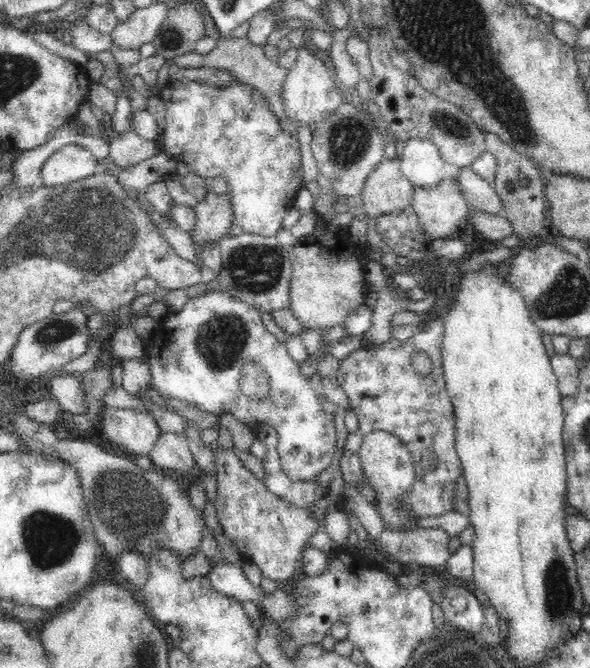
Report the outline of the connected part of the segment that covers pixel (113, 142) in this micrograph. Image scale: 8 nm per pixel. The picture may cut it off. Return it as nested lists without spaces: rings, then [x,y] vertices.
[[[135,127],[131,131],[128,128],[122,134],[109,137],[108,143],[108,157],[120,168],[136,166],[140,160],[146,160],[148,156],[150,156],[150,154],[146,152],[146,148],[142,148],[144,140],[138,136]]]

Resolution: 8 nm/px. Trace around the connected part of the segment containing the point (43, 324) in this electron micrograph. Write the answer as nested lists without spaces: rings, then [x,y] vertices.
[[[75,304],[68,313],[52,313],[48,318],[27,326],[20,333],[6,362],[6,368],[10,370],[10,374],[22,380],[36,380],[36,378],[48,376],[50,372],[56,373],[56,370],[66,366],[70,360],[82,356],[87,351],[90,340],[86,331],[87,318]]]

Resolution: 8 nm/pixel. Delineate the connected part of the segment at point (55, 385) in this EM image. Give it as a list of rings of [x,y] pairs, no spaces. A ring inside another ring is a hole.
[[[56,374],[49,382],[49,391],[61,410],[74,415],[88,414],[85,393],[73,374]]]

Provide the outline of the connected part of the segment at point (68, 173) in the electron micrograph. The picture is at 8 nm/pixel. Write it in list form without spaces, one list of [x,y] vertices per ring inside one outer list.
[[[74,143],[51,154],[41,168],[42,185],[60,185],[95,174],[97,158],[93,152]]]

